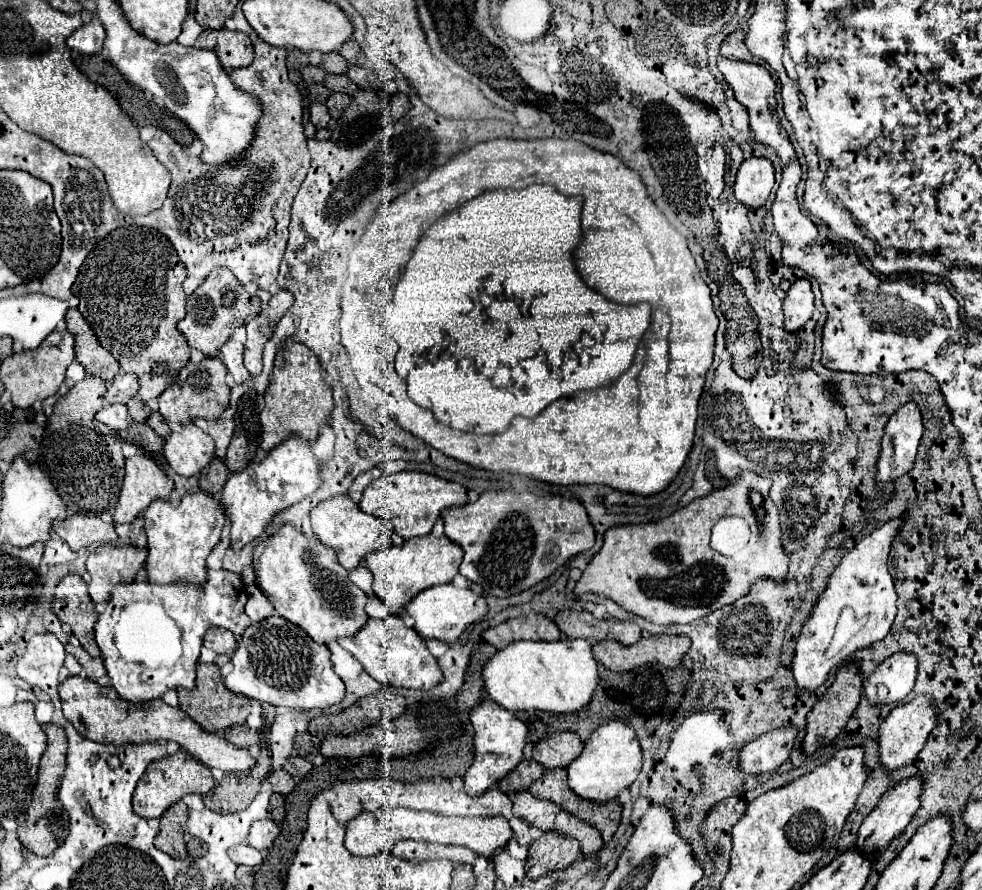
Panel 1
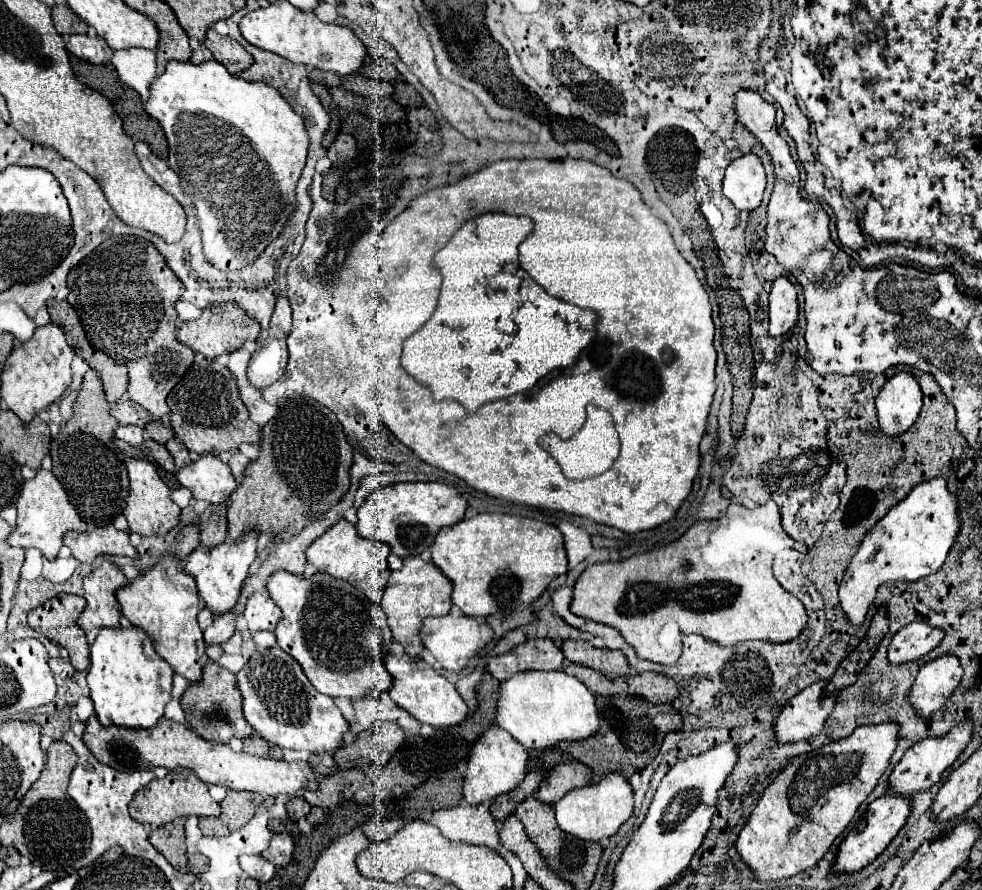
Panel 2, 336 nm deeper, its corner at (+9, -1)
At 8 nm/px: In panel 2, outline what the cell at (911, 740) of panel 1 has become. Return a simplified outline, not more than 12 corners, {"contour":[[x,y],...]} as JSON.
{"contour":[[943,655],[919,669],[907,701],[925,719],[947,703],[963,669]]}

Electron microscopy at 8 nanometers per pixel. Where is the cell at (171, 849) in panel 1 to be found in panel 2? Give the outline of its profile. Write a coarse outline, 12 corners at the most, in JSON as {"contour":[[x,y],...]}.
{"contour":[[185,817],[149,833],[149,843],[187,873]]}

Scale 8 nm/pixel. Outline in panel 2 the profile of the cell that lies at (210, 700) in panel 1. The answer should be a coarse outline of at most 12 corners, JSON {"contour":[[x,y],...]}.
{"contour":[[209,661],[181,695],[189,727],[227,743],[253,733],[235,675]]}

